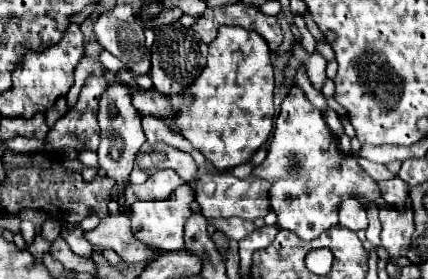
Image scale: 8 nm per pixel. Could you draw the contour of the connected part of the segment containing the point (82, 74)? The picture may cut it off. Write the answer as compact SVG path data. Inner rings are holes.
M85 57L85 59L79 63L79 67L75 69L75 85L73 85L71 91L77 93L77 85L81 85L81 83L83 83L91 73L95 73L95 71L101 71L101 73L103 73L103 65L101 65L99 61L91 61L89 57Z

